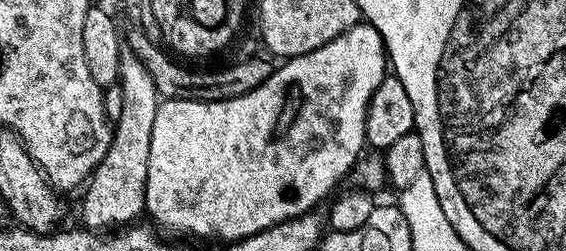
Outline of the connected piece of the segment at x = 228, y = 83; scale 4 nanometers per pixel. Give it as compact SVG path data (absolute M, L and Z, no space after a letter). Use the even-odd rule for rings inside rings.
M135 28L128 38L126 35L125 42L130 53L140 58L145 68L149 68L149 76L153 76L153 84L157 84L157 92L163 100L180 98L194 102L220 102L237 96L245 96L245 92L253 92L253 88L265 84L265 80L269 80L273 69L272 63L267 63L268 59L263 57L264 59L243 58L240 62L233 63L232 66L221 67L220 70L190 70L187 67L190 65L176 60L166 49L163 51L158 46L160 44L158 41L148 38L139 28Z

